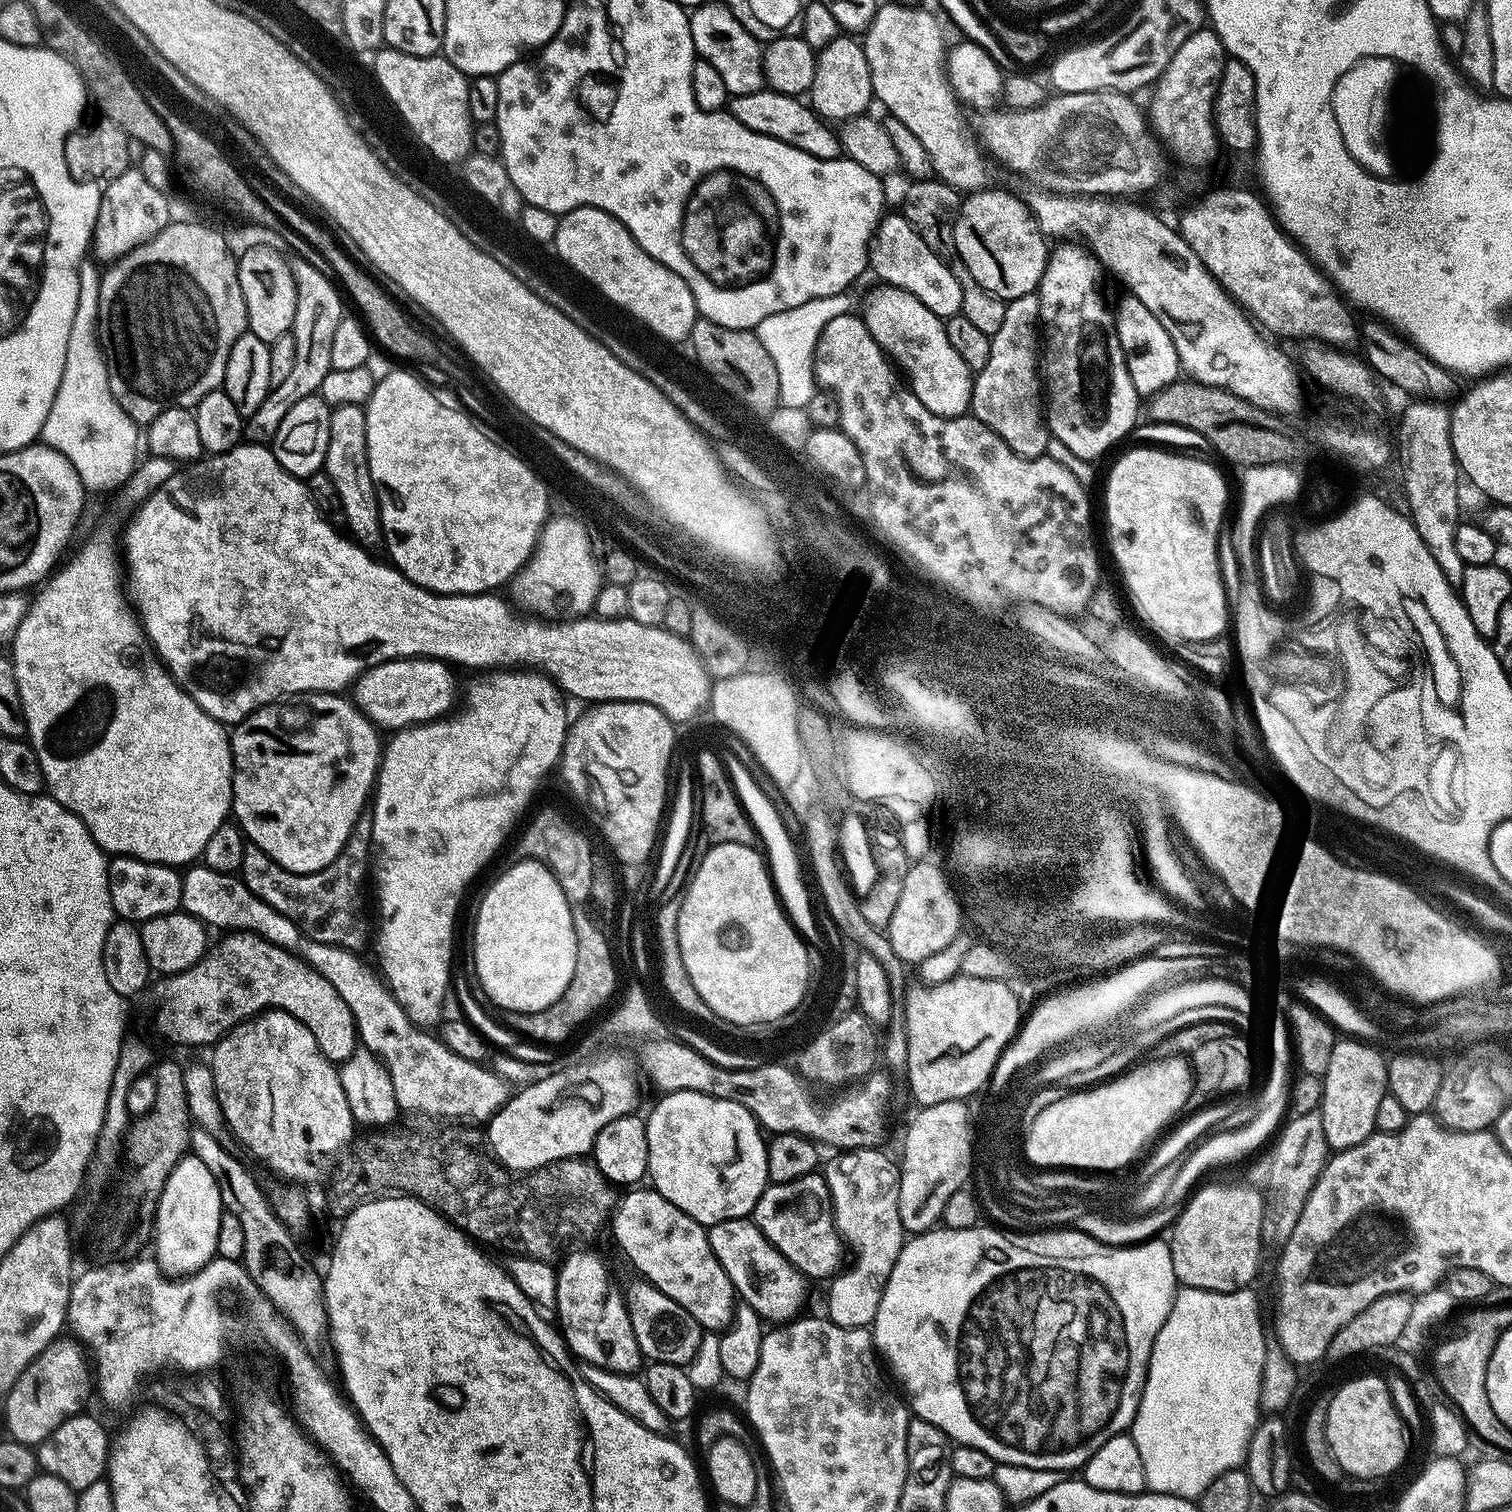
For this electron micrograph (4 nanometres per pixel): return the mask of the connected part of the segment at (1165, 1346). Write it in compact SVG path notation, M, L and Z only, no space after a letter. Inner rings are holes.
M1181 1287L1177 1291L1170 1314L1166 1318L1162 1330L1158 1330L1158 1338L1154 1342L1154 1350L1150 1354L1144 1392L1140 1396L1136 1419L1133 1420L1130 1429L1134 1446L1138 1446L1138 1455L1142 1458L1144 1483L1151 1491L1195 1501L1210 1486L1210 1482L1214 1482L1214 1478L1239 1468L1245 1463L1252 1435L1257 1424L1262 1420L1260 1383L1262 1382L1262 1370L1264 1369L1264 1356L1269 1350L1269 1345L1264 1344L1264 1328L1260 1325L1260 1304L1256 1301L1256 1296L1252 1291L1251 1287L1239 1288L1237 1292L1211 1292L1201 1288L1185 1287Z

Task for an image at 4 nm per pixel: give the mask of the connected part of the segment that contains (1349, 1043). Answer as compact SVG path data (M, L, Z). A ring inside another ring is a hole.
M1340 1038L1333 1047L1329 1068L1322 1075L1324 1099L1318 1109L1329 1149L1358 1146L1358 1142L1376 1131L1374 1114L1378 1110L1378 1102L1382 1102L1388 1092L1388 1060L1371 1046L1371 1043L1356 1038Z

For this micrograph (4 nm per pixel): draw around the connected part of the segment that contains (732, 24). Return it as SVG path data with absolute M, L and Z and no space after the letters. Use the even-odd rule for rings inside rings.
M727 3L700 4L696 9L691 9L688 21L697 57L710 62L710 66L718 70L729 97L754 94L765 87L761 41L750 34L750 30L746 30L738 18L734 18Z

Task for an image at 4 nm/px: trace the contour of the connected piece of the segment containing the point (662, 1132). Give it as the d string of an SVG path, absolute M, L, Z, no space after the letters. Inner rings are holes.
M669 1092L659 1098L656 1109L646 1116L650 1142L647 1179L652 1180L651 1187L666 1198L666 1202L673 1203L682 1213L705 1226L751 1217L770 1181L766 1136L750 1110L733 1100L701 1092Z

